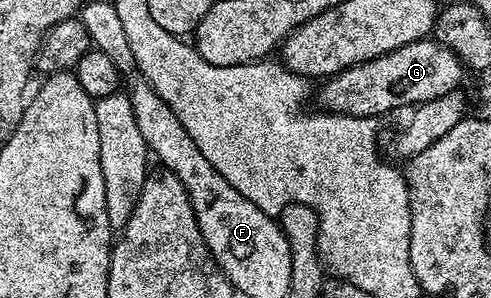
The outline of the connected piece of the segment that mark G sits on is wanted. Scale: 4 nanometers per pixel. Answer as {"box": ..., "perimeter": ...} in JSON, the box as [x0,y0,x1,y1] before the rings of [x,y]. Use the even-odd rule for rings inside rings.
{"box":[319,37,464,119],"perimeter":[[[431,37],[419,38],[402,48],[394,48],[394,52],[333,74],[321,85],[324,87],[320,90],[319,109],[329,114],[379,119],[380,114],[403,106],[415,108],[426,100],[438,100],[438,96],[446,96],[446,92],[461,89],[464,74],[464,63],[450,48]]]}

